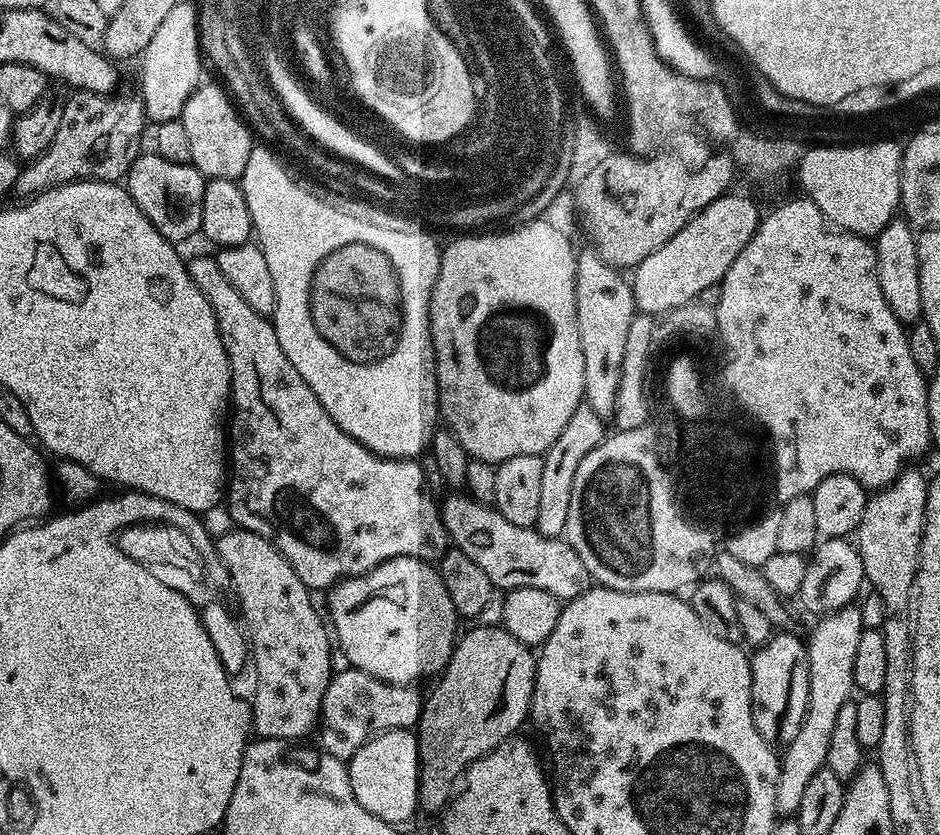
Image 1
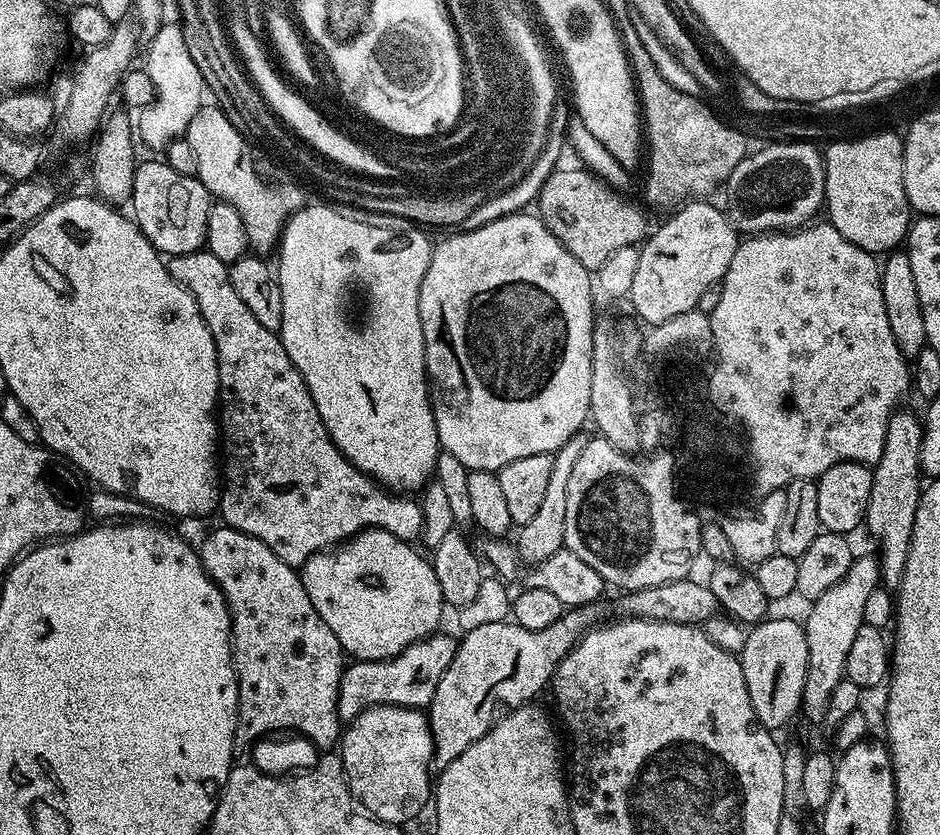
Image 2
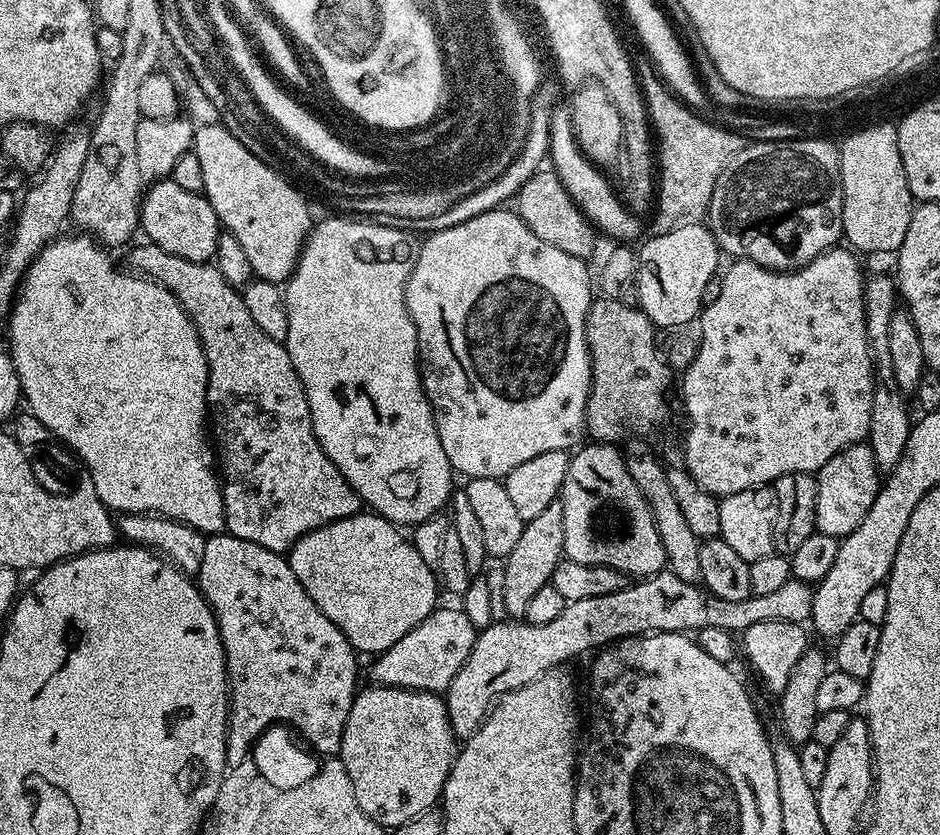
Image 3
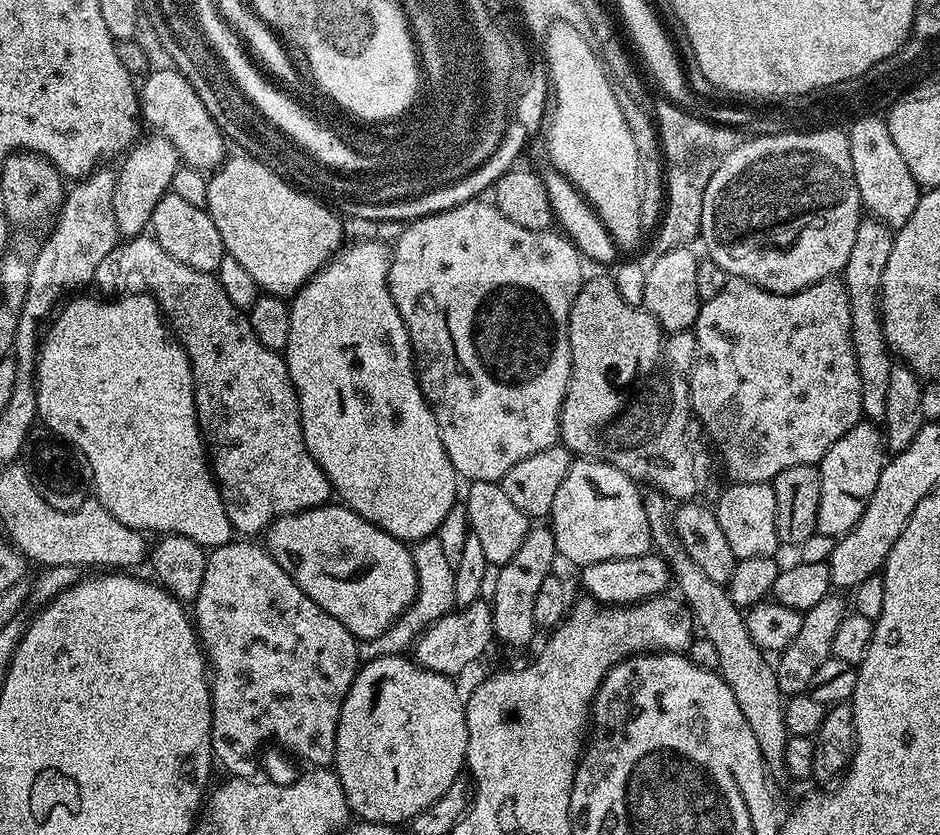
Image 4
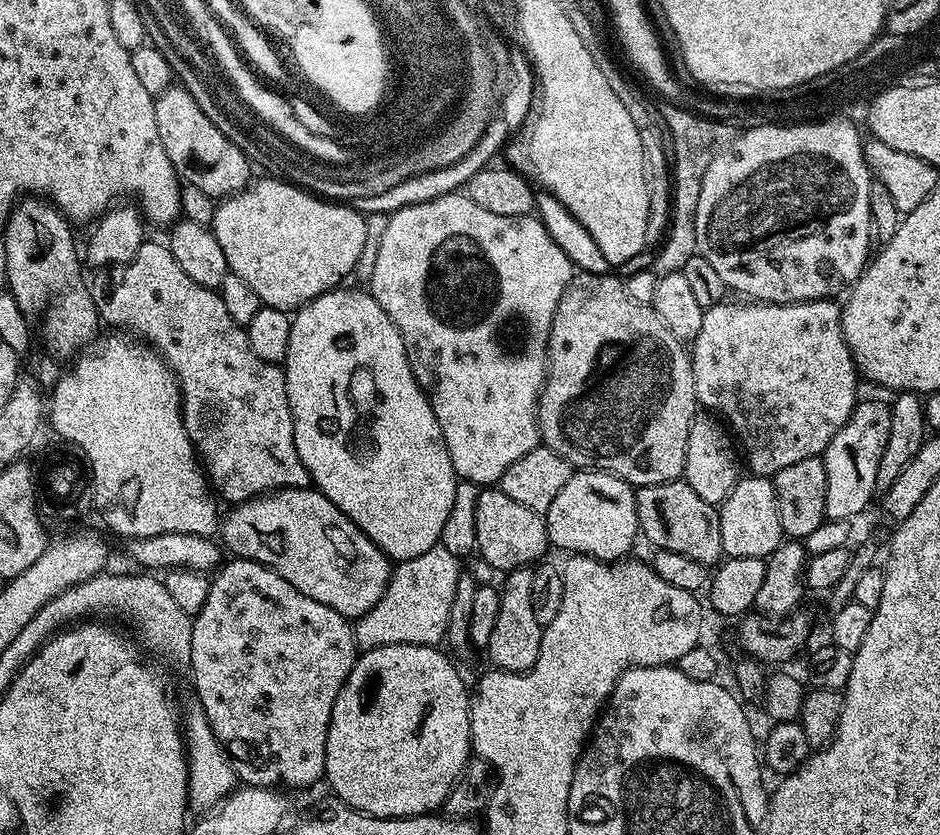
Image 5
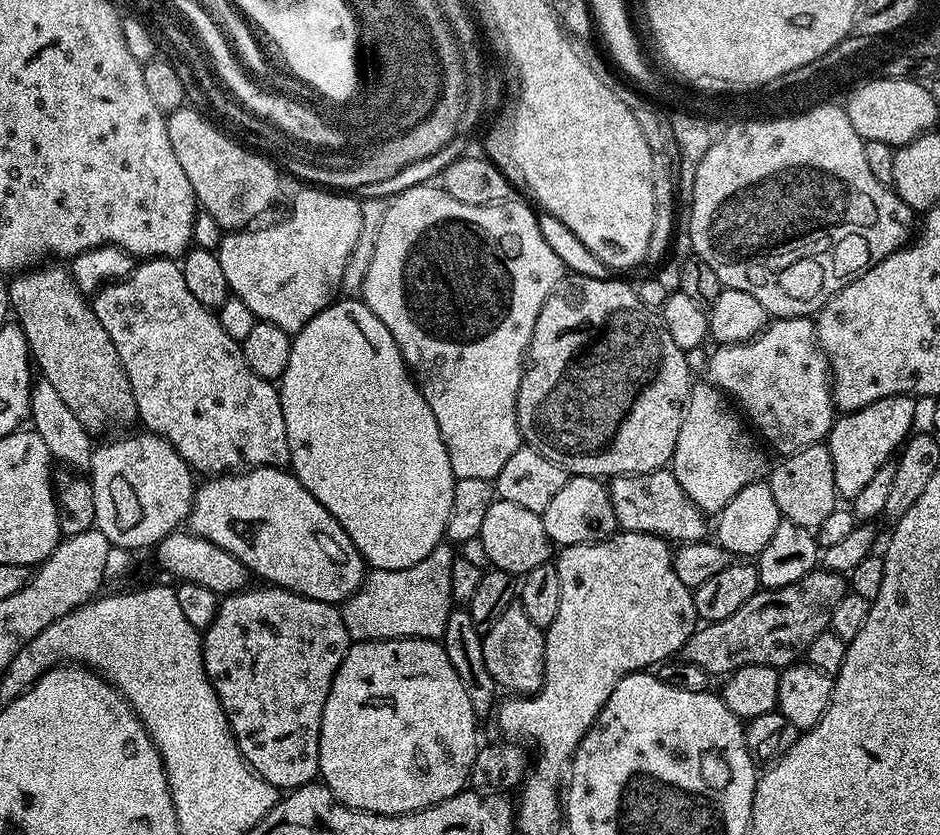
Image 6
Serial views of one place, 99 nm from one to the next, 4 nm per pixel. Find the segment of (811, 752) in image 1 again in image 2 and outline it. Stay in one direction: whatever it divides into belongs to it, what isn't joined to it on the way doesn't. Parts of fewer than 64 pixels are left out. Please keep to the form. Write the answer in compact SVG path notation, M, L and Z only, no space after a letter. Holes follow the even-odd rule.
M857 555L845 576L811 601L812 609L809 610L808 617L803 617L802 620L808 655L806 686L802 690L802 716L806 719L823 721L826 706L830 704L830 694L834 694L834 686L845 679L846 658L850 655L850 646L854 643L858 630L865 623L868 597L881 584L879 559L875 555Z

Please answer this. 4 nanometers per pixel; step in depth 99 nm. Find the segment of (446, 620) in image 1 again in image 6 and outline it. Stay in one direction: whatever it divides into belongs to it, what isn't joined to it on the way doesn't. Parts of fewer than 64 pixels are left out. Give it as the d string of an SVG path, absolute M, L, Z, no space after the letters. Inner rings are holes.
M250 468L234 473L221 474L203 481L205 484L195 489L192 497L192 509L186 524L195 536L230 550L238 562L248 567L253 577L261 576L261 581L269 585L285 588L288 592L297 592L300 596L314 598L340 606L358 591L366 577L366 565L354 542L342 530L340 523L298 482L291 471L284 468Z

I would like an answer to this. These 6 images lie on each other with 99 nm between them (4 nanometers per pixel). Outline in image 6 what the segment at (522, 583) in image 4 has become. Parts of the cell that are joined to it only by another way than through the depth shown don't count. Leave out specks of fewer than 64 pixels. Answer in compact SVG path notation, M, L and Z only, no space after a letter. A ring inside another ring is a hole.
M518 606L507 608L494 622L494 626L483 633L484 645L482 646L482 658L486 658L486 670L496 679L501 689L509 688L512 694L535 694L539 692L544 681L544 632Z

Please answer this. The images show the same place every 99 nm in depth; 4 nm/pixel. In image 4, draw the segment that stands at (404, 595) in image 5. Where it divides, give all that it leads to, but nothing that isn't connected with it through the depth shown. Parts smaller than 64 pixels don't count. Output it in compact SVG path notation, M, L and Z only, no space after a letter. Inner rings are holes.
M428 536L424 540L417 541L412 548L412 561L415 563L416 570L414 600L408 609L399 616L398 620L387 628L382 635L376 639L361 641L357 645L356 657L361 663L368 663L378 657L405 653L429 625L446 613L453 611L455 607L454 565L447 561L441 540L436 536Z

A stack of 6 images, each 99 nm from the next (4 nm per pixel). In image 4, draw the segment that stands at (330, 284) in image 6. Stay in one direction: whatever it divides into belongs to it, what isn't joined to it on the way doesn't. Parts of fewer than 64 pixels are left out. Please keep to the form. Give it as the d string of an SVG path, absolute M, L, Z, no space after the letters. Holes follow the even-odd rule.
M229 155L208 176L208 213L214 218L214 226L218 226L218 234L222 234L225 253L250 273L261 293L291 298L340 251L345 243L344 228L326 205L291 188L293 185L283 176L276 176L248 155L235 155Z

